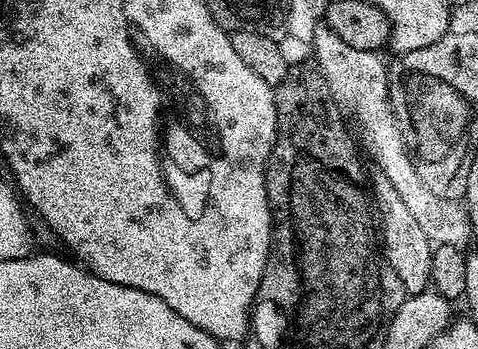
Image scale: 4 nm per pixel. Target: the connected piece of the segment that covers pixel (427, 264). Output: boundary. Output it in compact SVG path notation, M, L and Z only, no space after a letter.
M372 169L369 174L369 194L373 199L373 209L377 215L377 230L381 235L381 249L383 258L397 272L404 291L408 295L421 294L428 289L431 280L431 251L433 243L425 236L425 232L418 226L417 220L409 208L405 208L405 200L401 200L397 188L389 181L389 176L379 169Z

